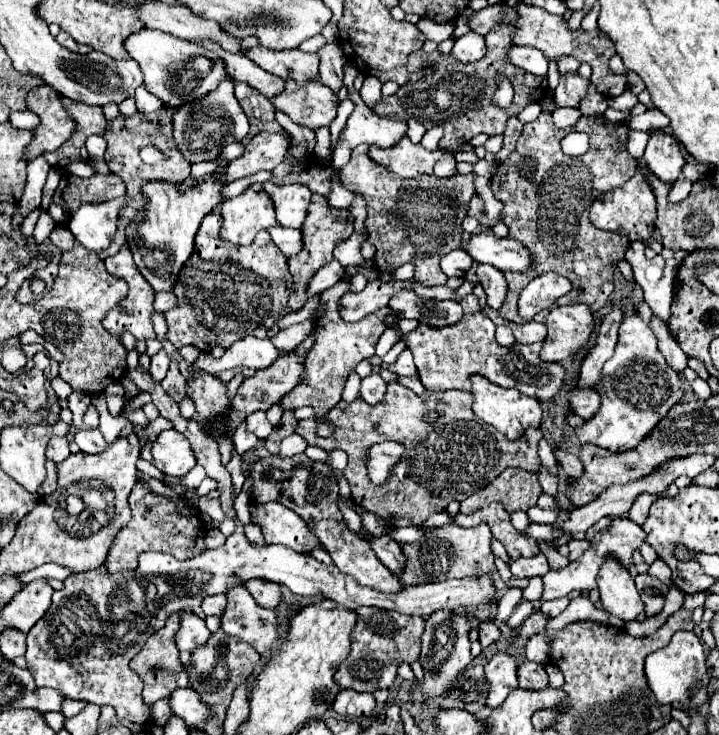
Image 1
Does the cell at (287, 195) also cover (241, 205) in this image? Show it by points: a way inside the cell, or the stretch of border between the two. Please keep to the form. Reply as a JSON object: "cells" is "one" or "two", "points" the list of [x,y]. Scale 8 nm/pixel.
{"cells":"two","points":[[263,189],[270,195],[270,198],[272,199],[273,207],[275,208],[276,218],[278,219],[279,225]]}

